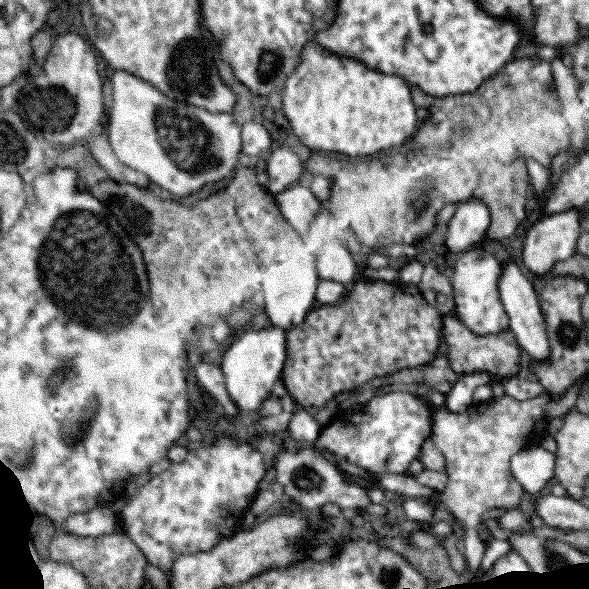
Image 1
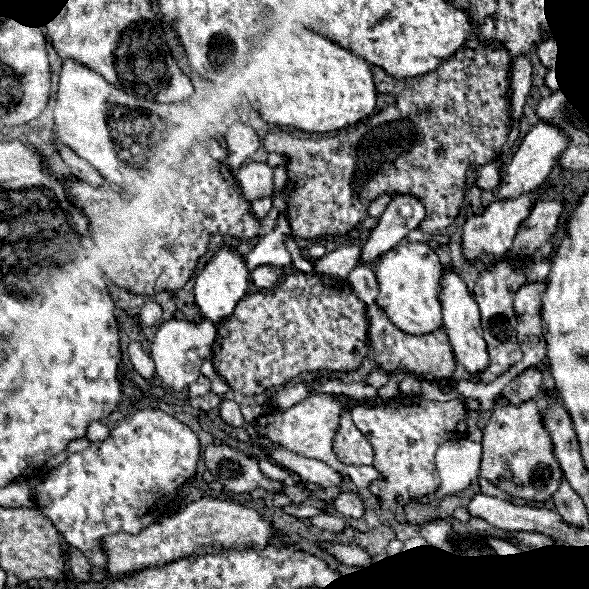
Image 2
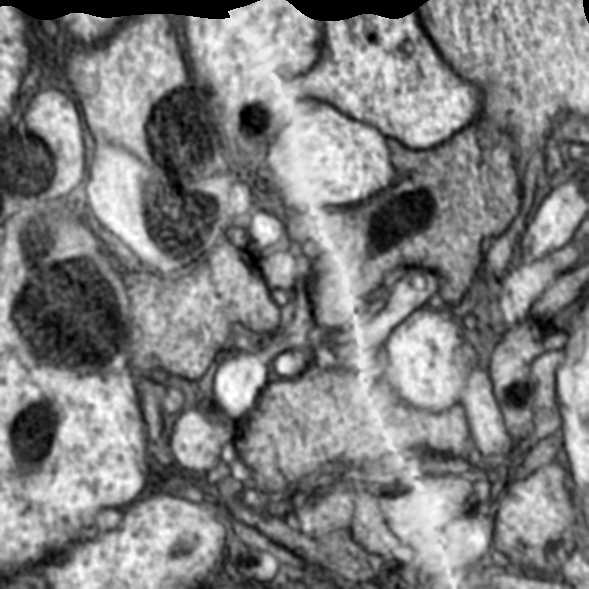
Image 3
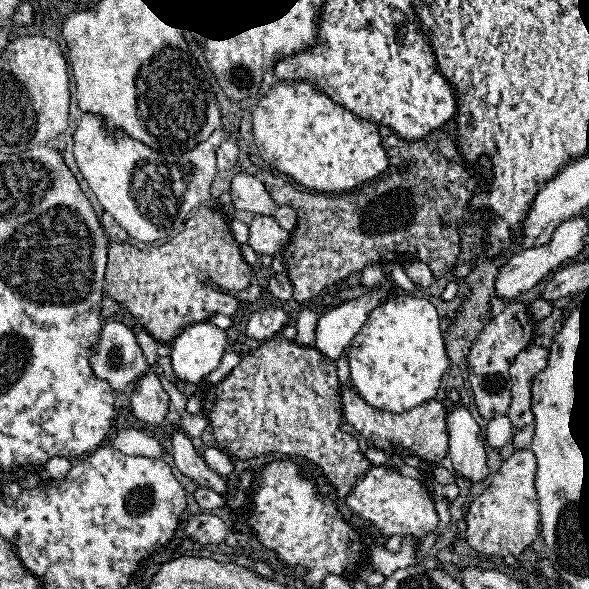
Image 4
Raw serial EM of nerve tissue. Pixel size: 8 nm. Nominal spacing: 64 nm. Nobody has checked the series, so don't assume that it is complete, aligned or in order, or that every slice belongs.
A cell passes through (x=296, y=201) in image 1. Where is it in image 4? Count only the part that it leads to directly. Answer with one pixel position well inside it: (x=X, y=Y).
(x=266, y=237)

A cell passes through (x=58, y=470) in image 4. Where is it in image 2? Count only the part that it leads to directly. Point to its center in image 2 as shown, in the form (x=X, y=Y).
(x=98, y=431)

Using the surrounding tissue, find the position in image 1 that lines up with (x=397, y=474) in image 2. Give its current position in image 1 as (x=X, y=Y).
(x=474, y=482)

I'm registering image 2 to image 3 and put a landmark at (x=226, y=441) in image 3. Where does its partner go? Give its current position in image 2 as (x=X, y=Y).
(x=206, y=353)

